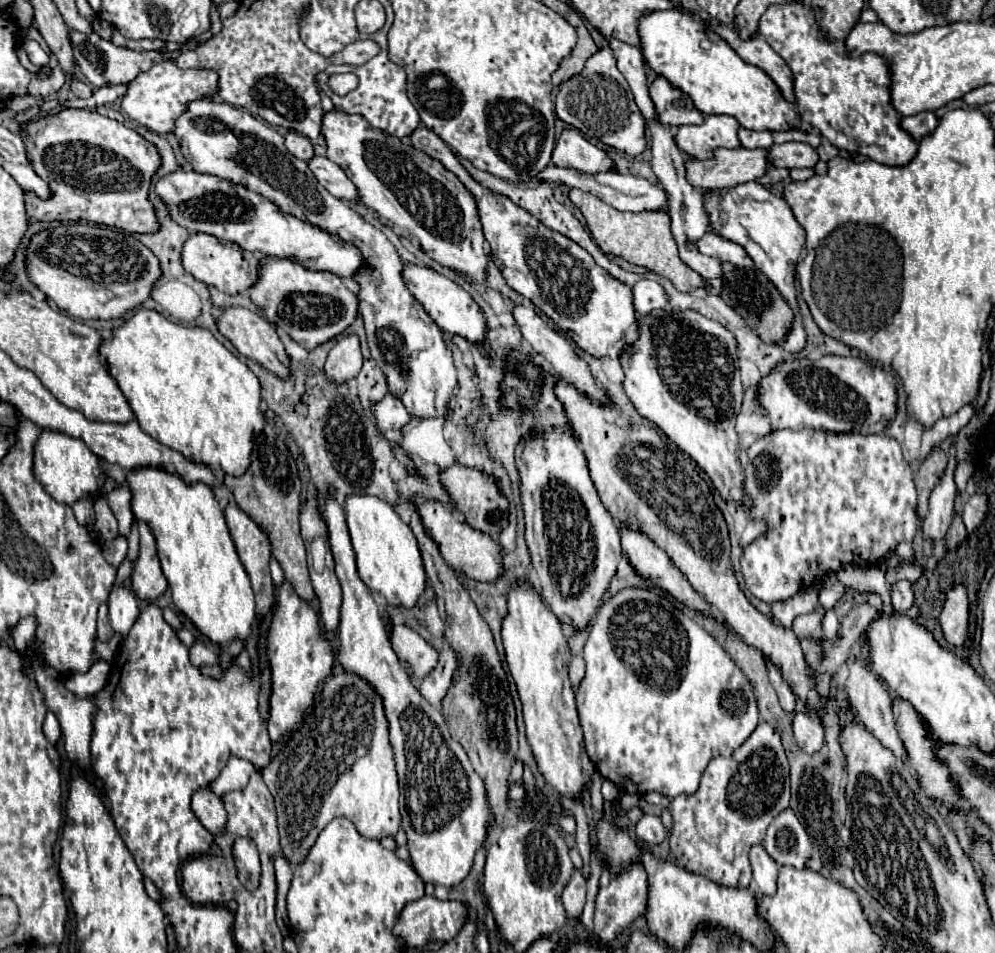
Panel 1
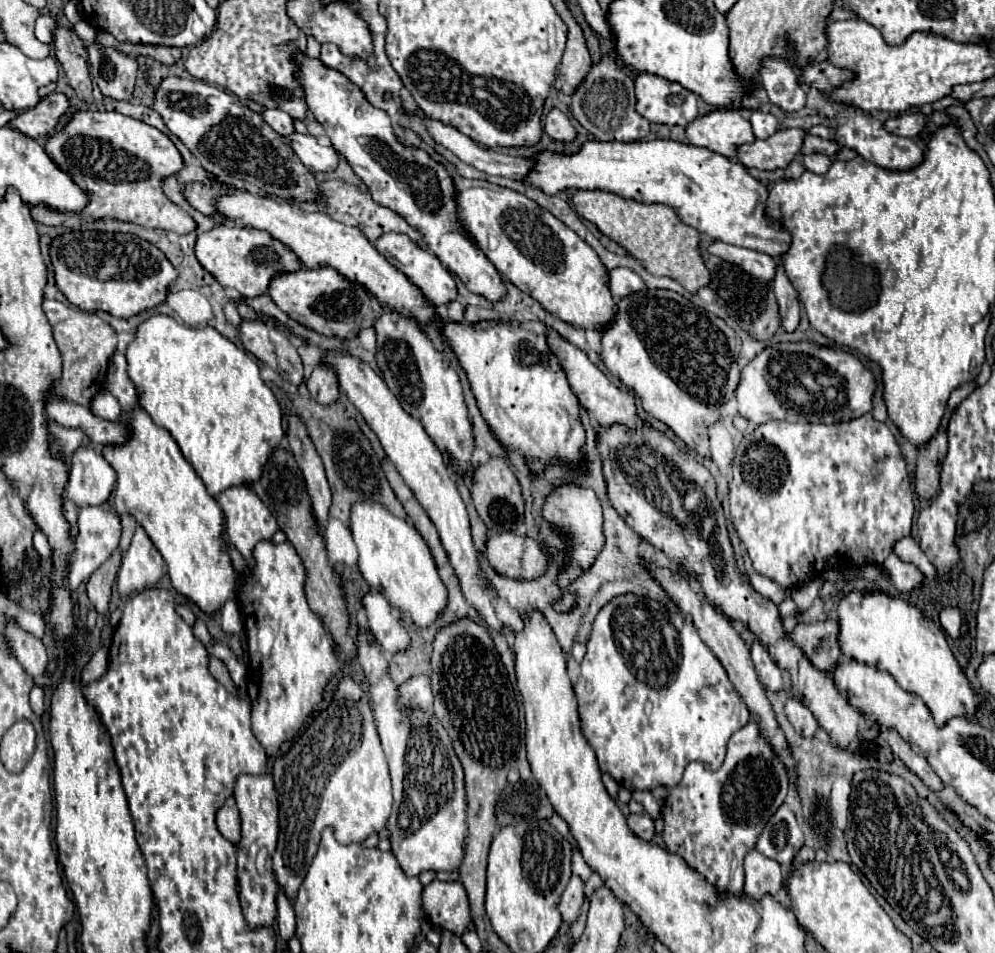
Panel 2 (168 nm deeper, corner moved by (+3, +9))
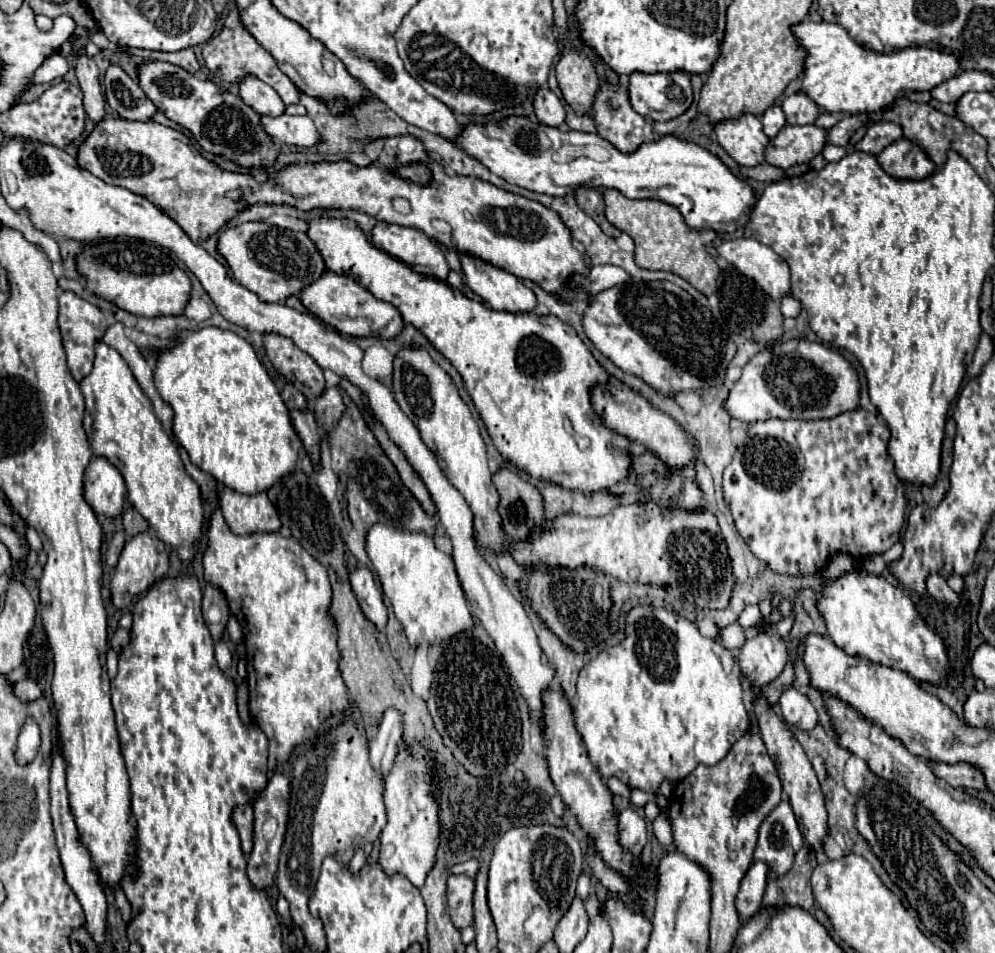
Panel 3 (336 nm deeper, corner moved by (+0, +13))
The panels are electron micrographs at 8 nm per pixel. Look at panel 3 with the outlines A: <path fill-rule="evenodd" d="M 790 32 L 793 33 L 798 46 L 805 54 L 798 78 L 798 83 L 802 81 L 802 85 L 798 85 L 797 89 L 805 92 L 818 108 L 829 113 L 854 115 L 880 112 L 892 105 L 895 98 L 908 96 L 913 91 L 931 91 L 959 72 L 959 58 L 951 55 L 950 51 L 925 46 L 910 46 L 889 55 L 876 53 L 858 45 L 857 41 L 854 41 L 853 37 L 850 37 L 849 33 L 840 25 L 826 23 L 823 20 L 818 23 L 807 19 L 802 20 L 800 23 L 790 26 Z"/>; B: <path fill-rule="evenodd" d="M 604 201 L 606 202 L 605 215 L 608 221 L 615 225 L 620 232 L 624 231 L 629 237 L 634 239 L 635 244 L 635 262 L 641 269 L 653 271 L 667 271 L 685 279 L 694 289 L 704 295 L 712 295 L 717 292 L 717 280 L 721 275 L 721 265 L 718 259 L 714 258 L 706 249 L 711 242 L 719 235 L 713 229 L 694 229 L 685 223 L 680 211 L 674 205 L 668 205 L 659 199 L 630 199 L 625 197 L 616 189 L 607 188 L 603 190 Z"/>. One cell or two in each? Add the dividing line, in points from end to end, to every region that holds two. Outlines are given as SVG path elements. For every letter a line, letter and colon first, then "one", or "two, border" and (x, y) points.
A: one
B: one

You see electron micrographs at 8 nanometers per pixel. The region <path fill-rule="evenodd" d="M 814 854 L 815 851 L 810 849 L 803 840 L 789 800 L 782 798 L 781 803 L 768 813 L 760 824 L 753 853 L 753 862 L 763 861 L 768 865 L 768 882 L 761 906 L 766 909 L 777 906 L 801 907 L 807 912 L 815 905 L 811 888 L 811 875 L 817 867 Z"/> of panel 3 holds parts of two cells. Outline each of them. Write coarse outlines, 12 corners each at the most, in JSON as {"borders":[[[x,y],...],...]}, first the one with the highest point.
{"borders":[[[789,800],[760,824],[753,862],[774,880],[804,844]],[[806,844],[786,874],[768,880],[762,907],[815,905],[815,851]]]}

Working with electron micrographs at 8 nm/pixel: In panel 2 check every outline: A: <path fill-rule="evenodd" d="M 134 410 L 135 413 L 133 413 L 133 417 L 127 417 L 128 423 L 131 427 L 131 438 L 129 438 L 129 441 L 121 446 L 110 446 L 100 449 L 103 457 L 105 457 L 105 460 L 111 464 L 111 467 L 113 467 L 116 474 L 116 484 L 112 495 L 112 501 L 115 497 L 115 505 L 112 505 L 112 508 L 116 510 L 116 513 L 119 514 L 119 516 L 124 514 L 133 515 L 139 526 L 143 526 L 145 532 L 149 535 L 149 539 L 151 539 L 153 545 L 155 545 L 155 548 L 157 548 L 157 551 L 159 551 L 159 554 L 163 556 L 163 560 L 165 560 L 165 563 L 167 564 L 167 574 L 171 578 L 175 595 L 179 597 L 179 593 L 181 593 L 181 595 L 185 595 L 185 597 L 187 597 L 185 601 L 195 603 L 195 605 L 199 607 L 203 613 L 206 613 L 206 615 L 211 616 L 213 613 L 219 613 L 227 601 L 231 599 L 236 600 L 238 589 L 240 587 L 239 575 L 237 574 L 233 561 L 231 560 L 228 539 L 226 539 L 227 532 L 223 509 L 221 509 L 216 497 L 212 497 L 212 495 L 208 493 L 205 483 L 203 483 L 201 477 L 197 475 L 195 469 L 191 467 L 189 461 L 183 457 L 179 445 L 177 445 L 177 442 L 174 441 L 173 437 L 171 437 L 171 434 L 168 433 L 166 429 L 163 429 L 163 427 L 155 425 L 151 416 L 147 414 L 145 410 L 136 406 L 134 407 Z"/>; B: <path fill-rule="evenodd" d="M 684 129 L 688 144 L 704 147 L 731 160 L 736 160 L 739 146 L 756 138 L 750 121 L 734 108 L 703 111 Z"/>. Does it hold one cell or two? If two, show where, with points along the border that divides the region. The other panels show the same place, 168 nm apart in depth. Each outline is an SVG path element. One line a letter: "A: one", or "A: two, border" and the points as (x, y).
A: one
B: one

